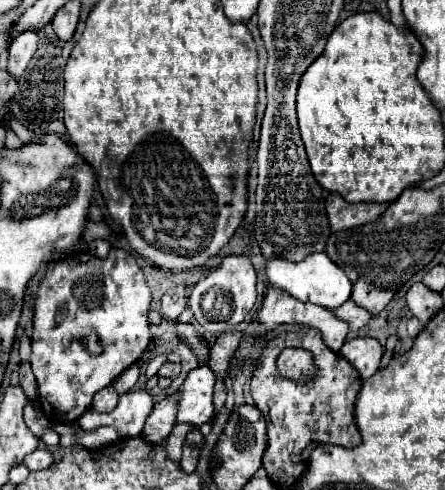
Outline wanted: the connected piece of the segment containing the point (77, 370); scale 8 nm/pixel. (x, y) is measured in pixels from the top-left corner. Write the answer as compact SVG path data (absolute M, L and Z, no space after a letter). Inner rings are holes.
M111 248L107 258L97 258L91 252L79 252L77 256L63 258L47 266L43 280L39 282L39 290L35 296L35 314L33 314L33 332L31 332L31 366L37 378L39 402L43 406L43 414L49 422L69 424L75 422L91 404L93 396L115 382L115 378L135 364L145 352L151 332L147 322L147 312L151 304L151 292L145 282L141 268L135 258L121 250ZM91 330L99 332L103 354L93 356L81 346L81 336Z

